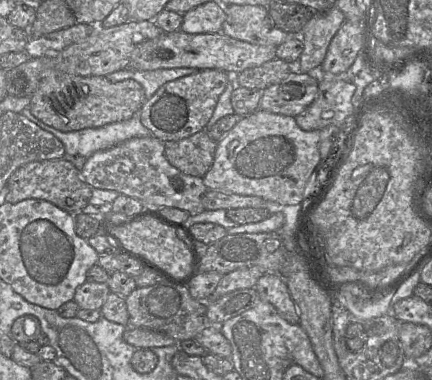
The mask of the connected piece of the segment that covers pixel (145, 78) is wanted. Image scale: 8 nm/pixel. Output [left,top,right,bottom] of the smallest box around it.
[106,68,199,98]

